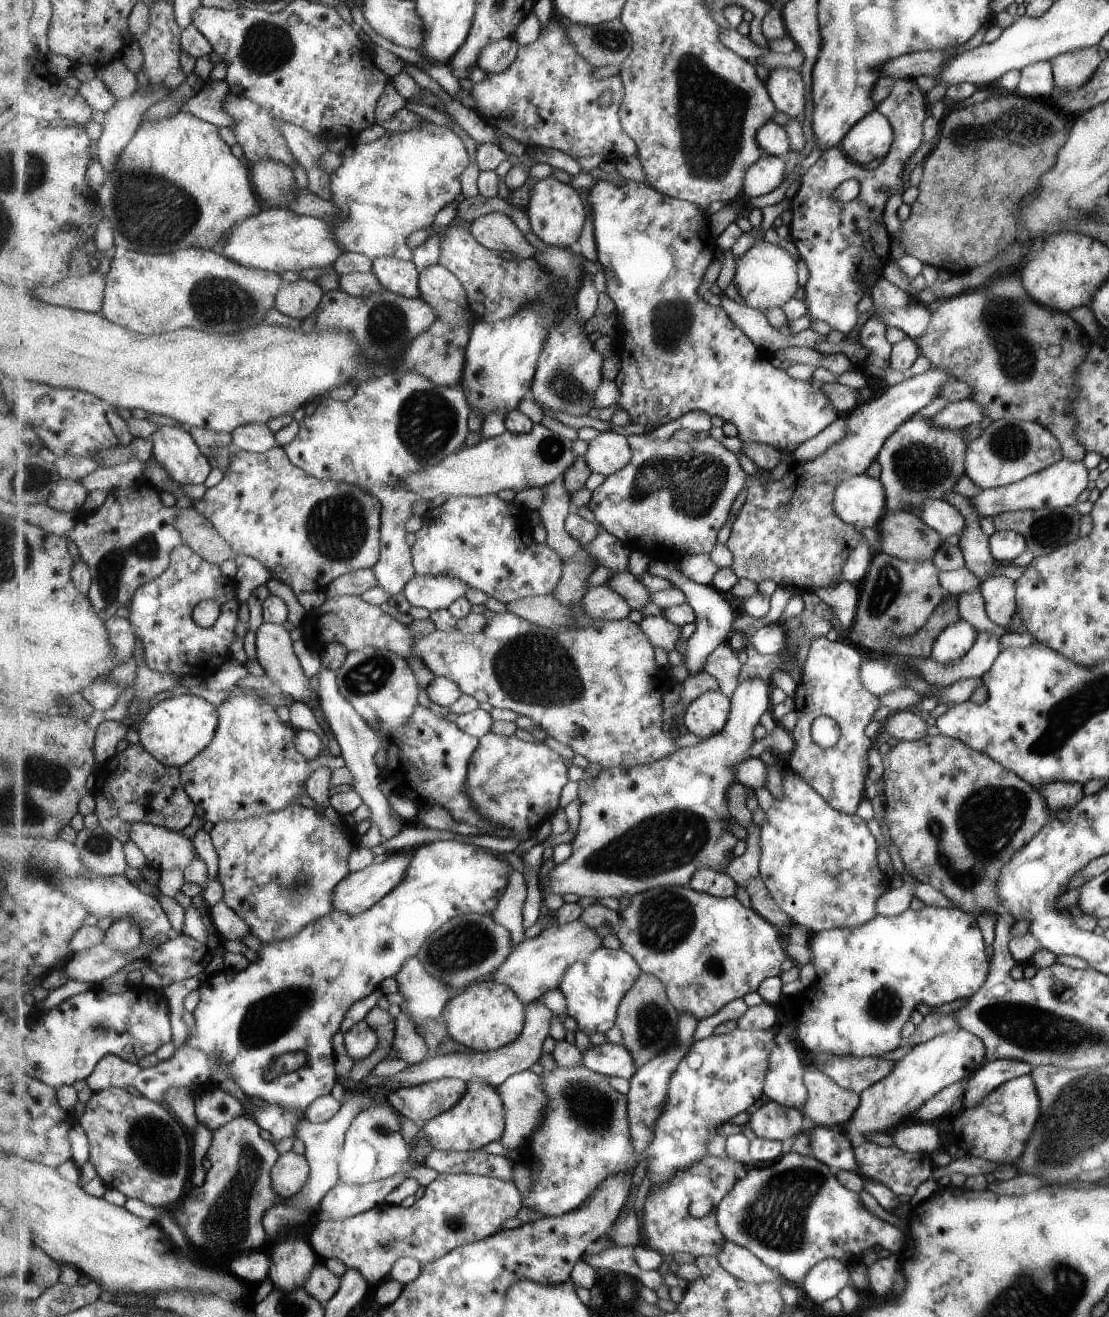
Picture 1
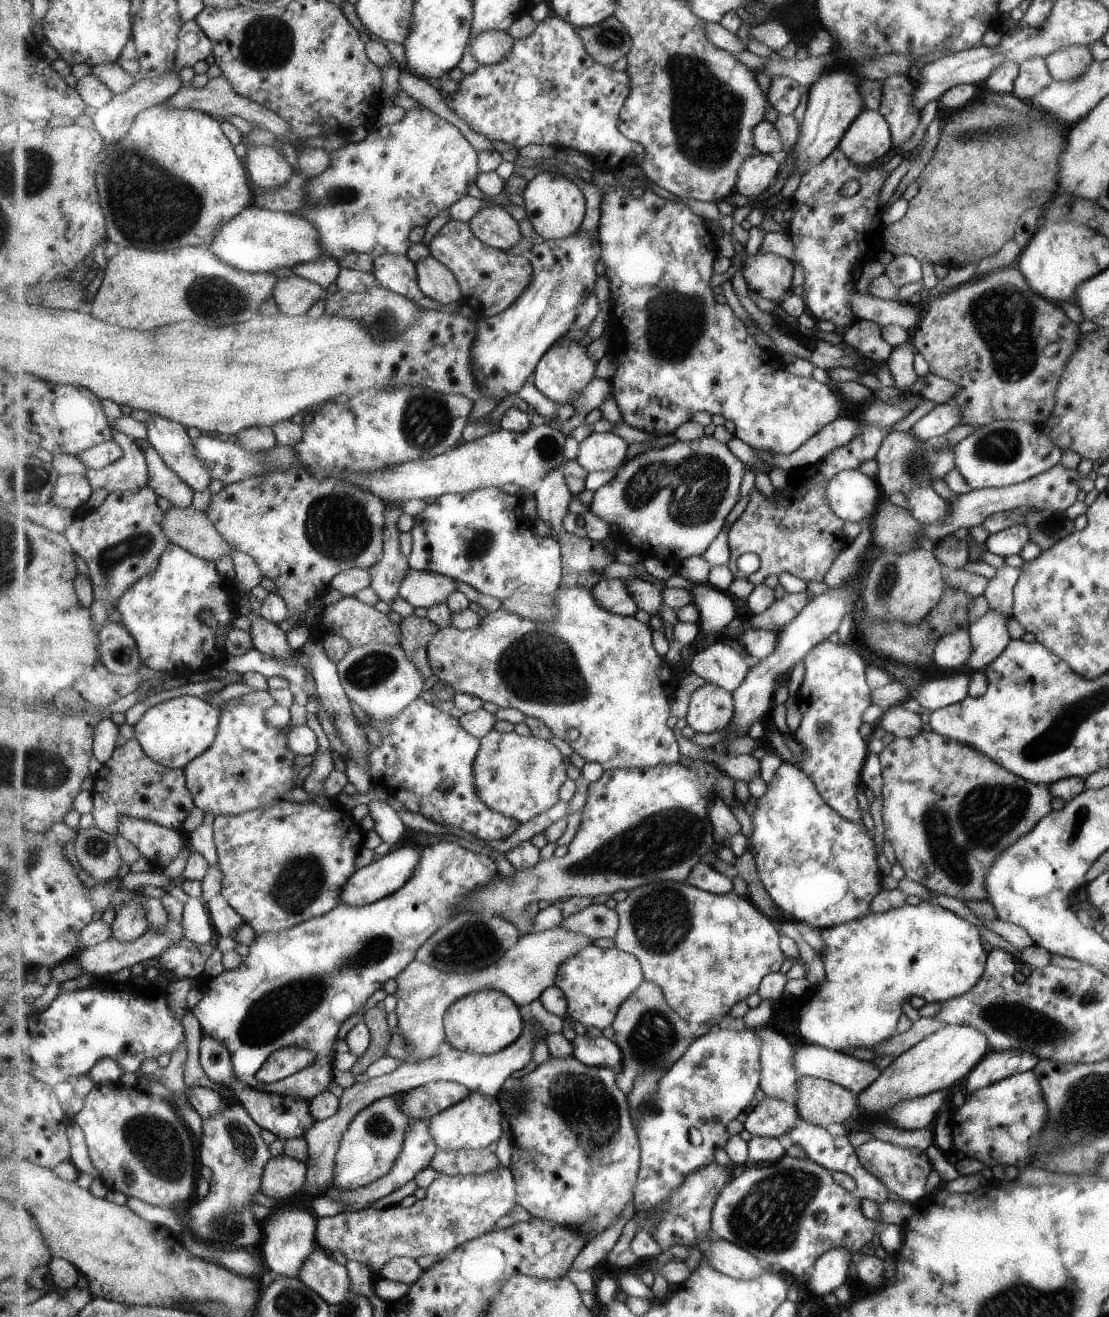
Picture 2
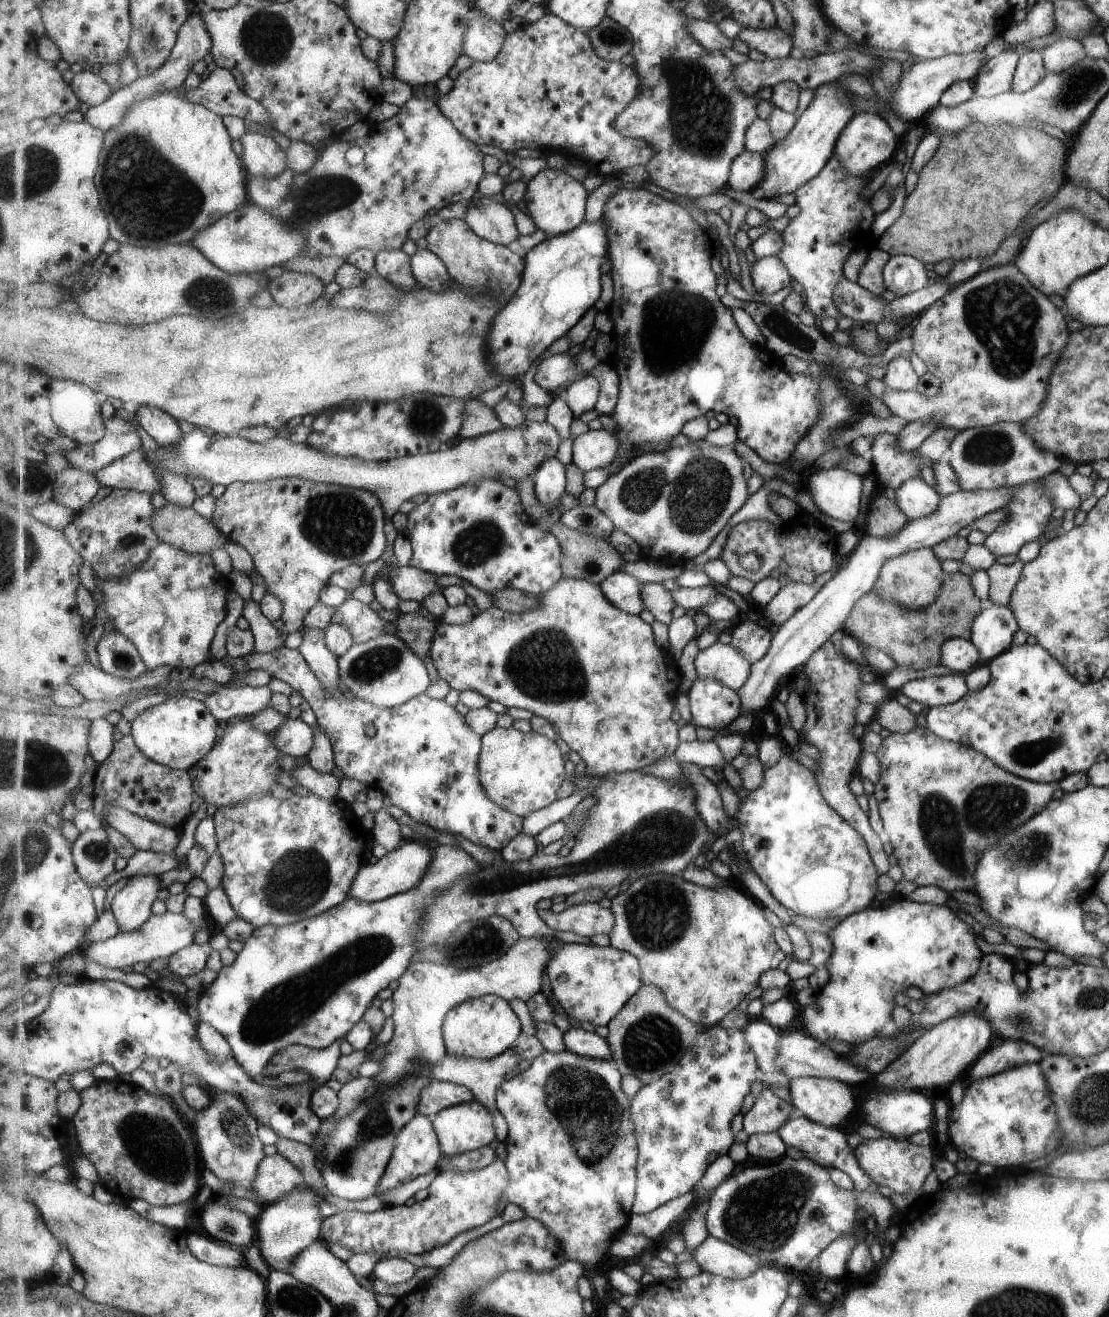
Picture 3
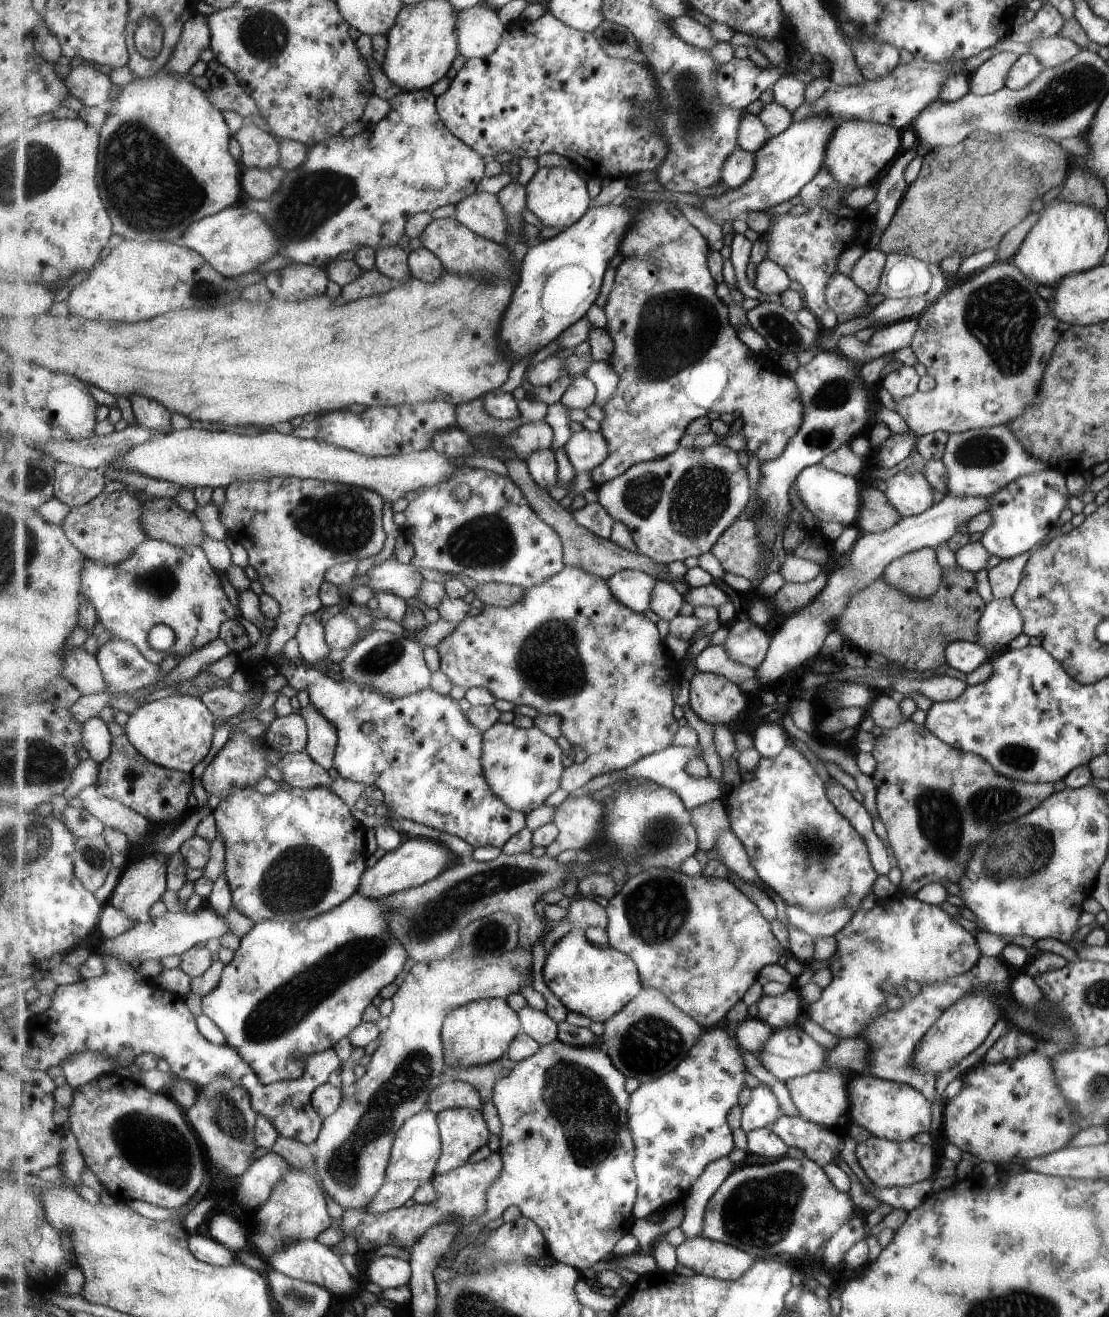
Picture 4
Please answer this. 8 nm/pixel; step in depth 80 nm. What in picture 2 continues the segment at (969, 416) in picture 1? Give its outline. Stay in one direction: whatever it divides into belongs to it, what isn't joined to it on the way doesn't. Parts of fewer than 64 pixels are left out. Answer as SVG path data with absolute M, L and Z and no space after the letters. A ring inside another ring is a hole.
M953 401L935 405L927 414L916 420L909 431L914 437L925 441L945 434L962 422L960 408Z

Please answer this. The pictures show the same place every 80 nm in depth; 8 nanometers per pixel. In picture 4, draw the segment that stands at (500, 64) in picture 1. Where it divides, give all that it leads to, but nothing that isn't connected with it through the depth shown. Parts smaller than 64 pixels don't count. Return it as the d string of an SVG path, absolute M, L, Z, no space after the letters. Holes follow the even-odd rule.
M479 3L458 12L459 52L465 59L486 59L499 48L507 25L501 22L497 9L489 4Z

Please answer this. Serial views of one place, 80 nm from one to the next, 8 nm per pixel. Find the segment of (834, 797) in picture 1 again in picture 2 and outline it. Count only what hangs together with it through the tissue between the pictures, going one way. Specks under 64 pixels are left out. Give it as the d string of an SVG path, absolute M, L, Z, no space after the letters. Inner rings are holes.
M829 640L819 641L804 658L806 675L799 692L801 693L801 709L803 718L799 728L791 735L794 740L803 746L804 751L797 755L793 764L799 765L812 779L815 786L836 813L847 820L861 820L861 812L857 807L855 792L862 786L860 770L863 761L869 752L866 750L866 739L859 735L858 728L861 726L861 713L871 704L869 700L870 688L864 677L864 665L857 651L844 643L831 643Z

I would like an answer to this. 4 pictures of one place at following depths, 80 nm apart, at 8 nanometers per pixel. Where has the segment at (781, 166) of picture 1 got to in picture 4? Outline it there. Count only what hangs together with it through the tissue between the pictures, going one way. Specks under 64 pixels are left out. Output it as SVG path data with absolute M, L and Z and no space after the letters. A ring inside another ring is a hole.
M739 148L726 160L721 183L731 189L742 187L754 174L757 166L755 152Z

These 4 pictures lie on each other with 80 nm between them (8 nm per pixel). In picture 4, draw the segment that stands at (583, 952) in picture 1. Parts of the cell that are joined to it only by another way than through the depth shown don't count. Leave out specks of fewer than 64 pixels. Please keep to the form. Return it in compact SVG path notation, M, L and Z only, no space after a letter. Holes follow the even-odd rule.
M519 946L511 952L506 952L498 957L481 958L481 957L465 957L459 960L452 961L451 959L430 960L430 961L418 961L408 971L403 982L399 986L397 994L392 998L393 1011L387 1018L389 1025L386 1030L380 1034L380 1039L376 1041L378 1044L377 1050L373 1051L373 1058L370 1064L367 1066L367 1072L364 1076L354 1081L353 1086L344 1090L344 1095L340 1104L340 1107L331 1115L324 1119L322 1129L318 1139L314 1144L316 1167L320 1174L322 1184L326 1189L327 1194L332 1197L335 1202L340 1206L347 1209L365 1209L368 1204L375 1198L375 1195L379 1192L379 1189L386 1183L387 1169L390 1165L392 1157L392 1148L394 1147L395 1137L398 1135L398 1130L409 1120L412 1116L419 1114L427 1110L426 1104L431 1091L445 1082L444 1070L447 1066L444 1053L444 1042L442 1039L442 1028L446 1020L446 1016L453 1012L456 1008L463 1006L464 1004L483 1000L492 999L495 997L507 998L511 996L513 992L521 992L525 986L531 986L531 966L533 966L533 952L529 949L524 949Z

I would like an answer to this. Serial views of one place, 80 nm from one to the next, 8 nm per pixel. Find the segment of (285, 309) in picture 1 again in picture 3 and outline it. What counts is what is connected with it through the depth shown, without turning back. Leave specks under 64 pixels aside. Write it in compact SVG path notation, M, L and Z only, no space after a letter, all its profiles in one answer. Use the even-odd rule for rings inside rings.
M286 270L270 280L268 289L277 303L292 309L310 305L321 298L325 295L325 286L325 282L317 276Z

